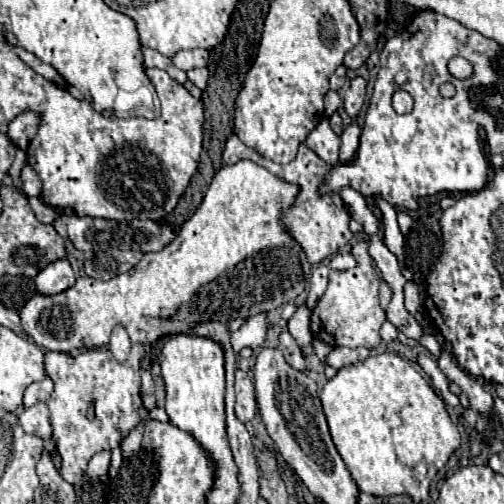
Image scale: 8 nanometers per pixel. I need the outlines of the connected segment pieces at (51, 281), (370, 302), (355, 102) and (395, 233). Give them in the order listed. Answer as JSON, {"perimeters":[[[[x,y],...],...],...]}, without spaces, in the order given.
{"perimeters":[[[[57,259],[49,263],[39,275],[35,277],[37,291],[43,295],[55,295],[69,289],[75,283],[75,273],[67,259]]],[[[357,243],[351,253],[357,259],[357,267],[349,271],[331,271],[329,285],[319,297],[311,315],[311,333],[329,347],[367,347],[373,349],[381,343],[379,329],[385,323],[385,311],[379,305],[379,273],[375,269],[373,257],[367,251],[367,243]]],[[[355,77],[355,79],[351,81],[347,93],[345,93],[343,103],[345,103],[345,111],[347,111],[347,115],[349,115],[351,119],[355,119],[355,117],[359,115],[363,103],[365,103],[365,85],[367,85],[365,79]]],[[[379,193],[373,195],[373,199],[375,199],[377,207],[379,207],[379,209],[383,211],[383,215],[385,215],[385,245],[387,245],[387,249],[397,257],[399,267],[403,269],[403,267],[405,267],[405,255],[403,255],[405,239],[403,239],[403,235],[401,235],[401,231],[399,231],[399,227],[397,227],[397,211],[395,211]]]]}

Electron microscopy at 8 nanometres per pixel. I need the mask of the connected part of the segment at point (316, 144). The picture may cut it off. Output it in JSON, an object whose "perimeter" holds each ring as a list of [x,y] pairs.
{"perimeter":[[[323,117],[321,123],[309,133],[309,139],[305,145],[313,149],[319,157],[325,157],[325,163],[329,167],[335,167],[339,163],[339,135],[335,135],[329,127],[329,119]]]}

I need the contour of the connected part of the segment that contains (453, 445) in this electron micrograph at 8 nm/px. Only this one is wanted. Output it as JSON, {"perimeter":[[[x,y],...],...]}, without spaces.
{"perimeter":[[[395,353],[371,355],[361,363],[341,367],[337,375],[321,389],[319,399],[329,423],[333,443],[349,467],[359,491],[363,493],[377,497],[407,495],[415,503],[421,503],[429,497],[429,485],[437,471],[445,467],[449,457],[459,447],[459,433],[445,409],[443,399],[411,367],[409,361]]]}

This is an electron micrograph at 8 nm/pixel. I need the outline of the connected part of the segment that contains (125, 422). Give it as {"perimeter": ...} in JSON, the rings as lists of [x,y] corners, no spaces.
{"perimeter":[[[141,343],[131,347],[127,361],[113,359],[109,349],[87,349],[79,355],[71,353],[45,353],[45,371],[53,379],[55,389],[49,397],[49,419],[53,439],[61,455],[61,477],[75,485],[85,477],[89,459],[109,447],[121,443],[127,433],[147,419],[147,409],[141,403],[141,371],[139,363],[145,357]]]}

